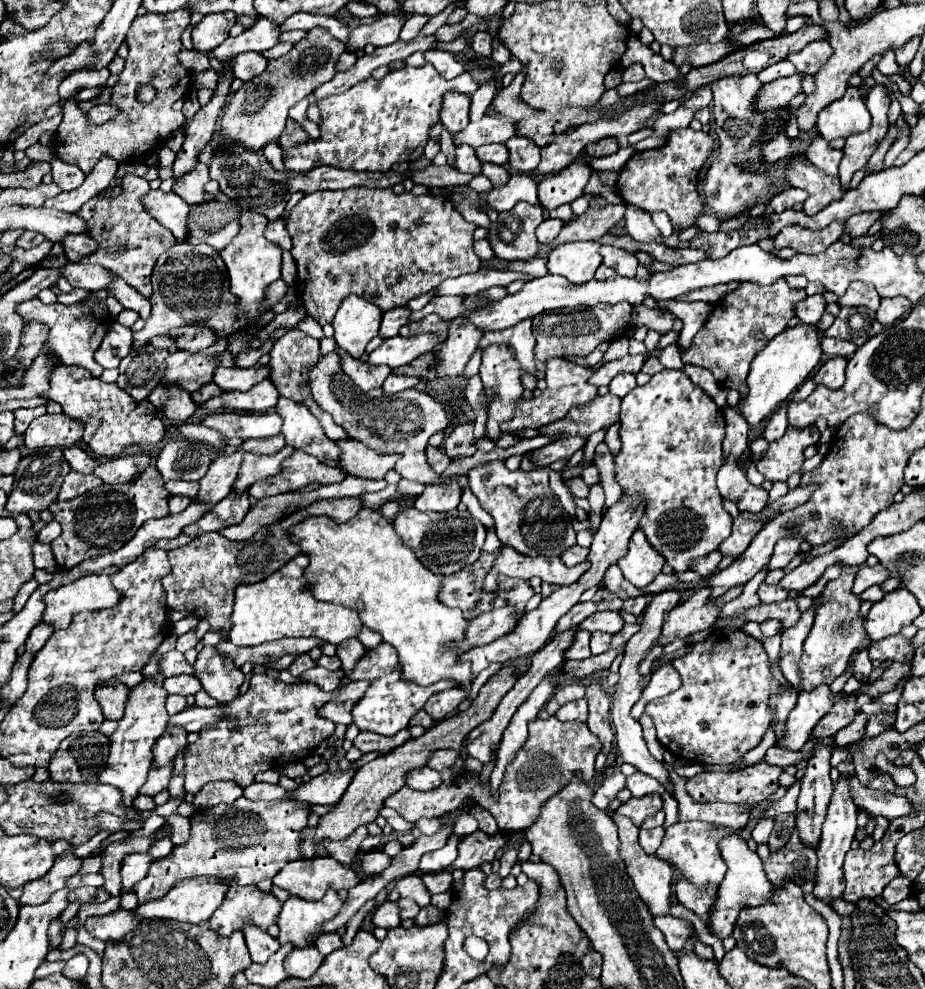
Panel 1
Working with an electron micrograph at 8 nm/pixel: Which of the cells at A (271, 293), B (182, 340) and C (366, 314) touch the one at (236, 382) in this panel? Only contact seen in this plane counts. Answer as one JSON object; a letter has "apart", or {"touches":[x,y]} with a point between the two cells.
{"A":"apart","B":"apart","C":"apart"}

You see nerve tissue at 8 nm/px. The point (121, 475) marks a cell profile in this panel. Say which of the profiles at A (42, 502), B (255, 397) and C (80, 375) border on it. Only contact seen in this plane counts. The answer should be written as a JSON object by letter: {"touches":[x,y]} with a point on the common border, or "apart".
{"A":"apart","B":"apart","C":{"touches":[115,457]}}

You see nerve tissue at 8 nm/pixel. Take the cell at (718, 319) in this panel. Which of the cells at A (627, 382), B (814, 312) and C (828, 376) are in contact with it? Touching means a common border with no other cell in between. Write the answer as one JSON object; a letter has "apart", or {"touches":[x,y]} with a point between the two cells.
{"A":"apart","B":{"touches":[796,304]},"C":"apart"}

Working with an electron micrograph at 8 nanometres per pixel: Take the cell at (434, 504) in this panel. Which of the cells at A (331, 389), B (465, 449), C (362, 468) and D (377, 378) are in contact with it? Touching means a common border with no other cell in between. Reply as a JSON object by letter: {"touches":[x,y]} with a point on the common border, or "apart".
{"A":{"touches":[440,483]},"B":"apart","C":"apart","D":"apart"}

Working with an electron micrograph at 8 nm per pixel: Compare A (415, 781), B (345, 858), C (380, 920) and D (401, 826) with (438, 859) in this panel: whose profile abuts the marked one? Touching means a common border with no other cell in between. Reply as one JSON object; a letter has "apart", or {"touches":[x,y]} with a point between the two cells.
{"A":"apart","B":"apart","C":"apart","D":"apart"}

